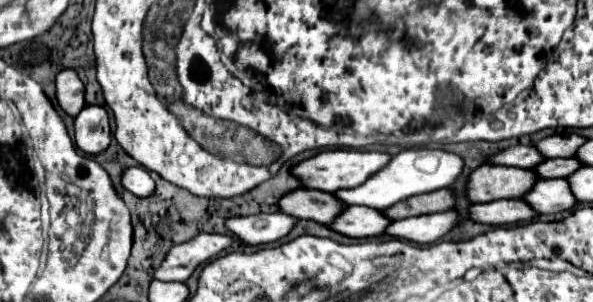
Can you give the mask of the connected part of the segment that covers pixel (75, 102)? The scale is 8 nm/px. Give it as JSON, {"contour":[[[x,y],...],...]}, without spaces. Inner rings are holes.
{"contour":[[[74,69],[60,71],[60,75],[56,77],[56,99],[60,107],[72,117],[76,117],[84,107],[84,83]]]}

